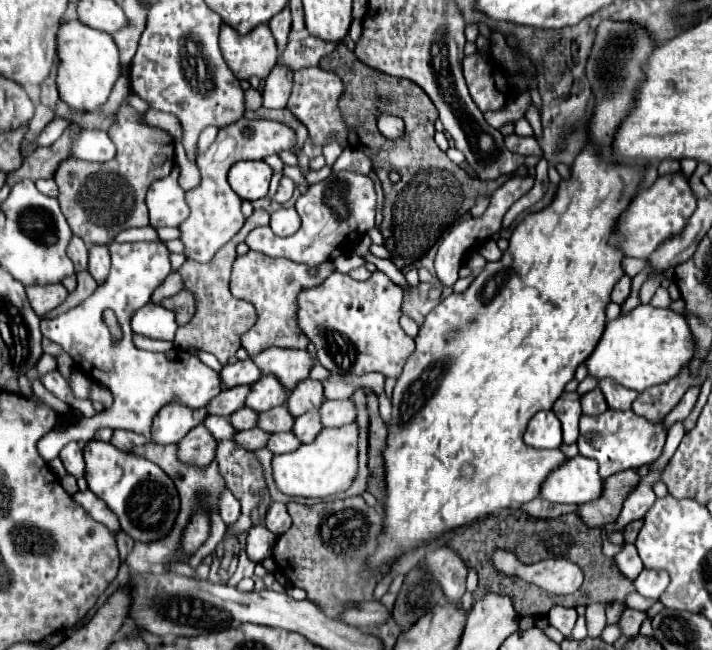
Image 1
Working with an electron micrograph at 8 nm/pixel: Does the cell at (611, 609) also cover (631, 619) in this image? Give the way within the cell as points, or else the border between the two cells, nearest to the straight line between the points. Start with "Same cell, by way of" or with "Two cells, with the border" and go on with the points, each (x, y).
Two cells, with the border (619, 622), (620, 618), (622, 617), (622, 612), (624, 612), (624, 610), (627, 607)

